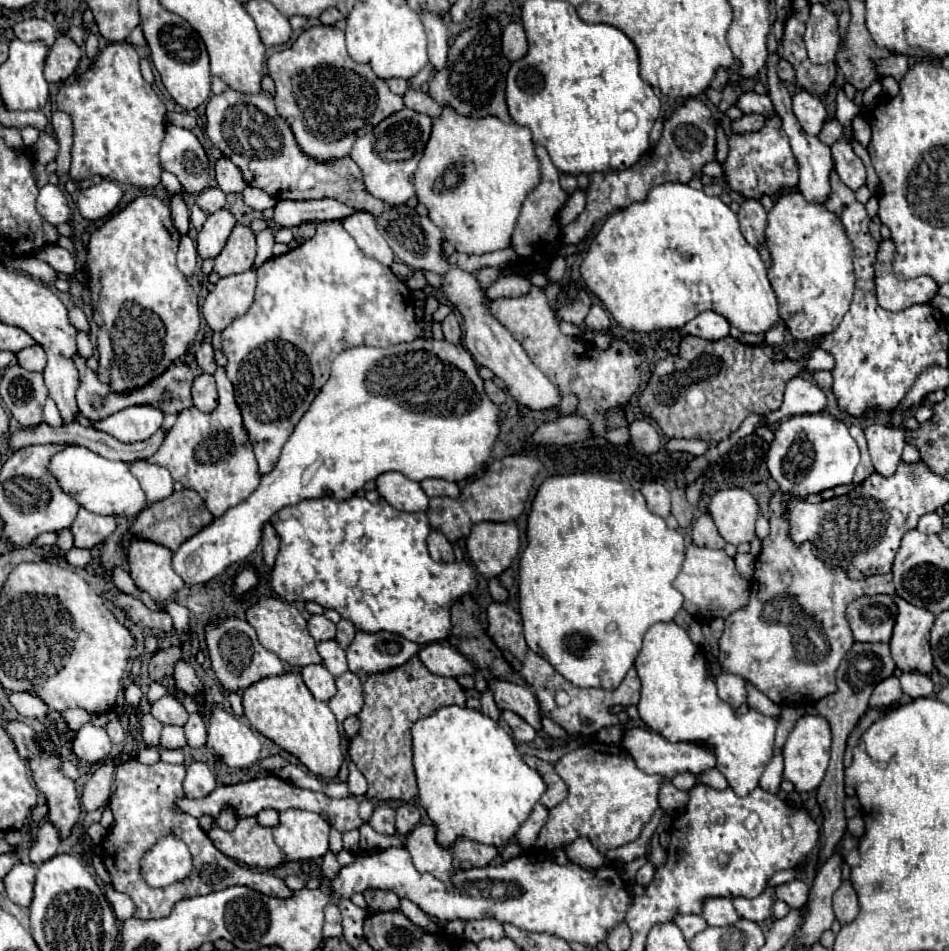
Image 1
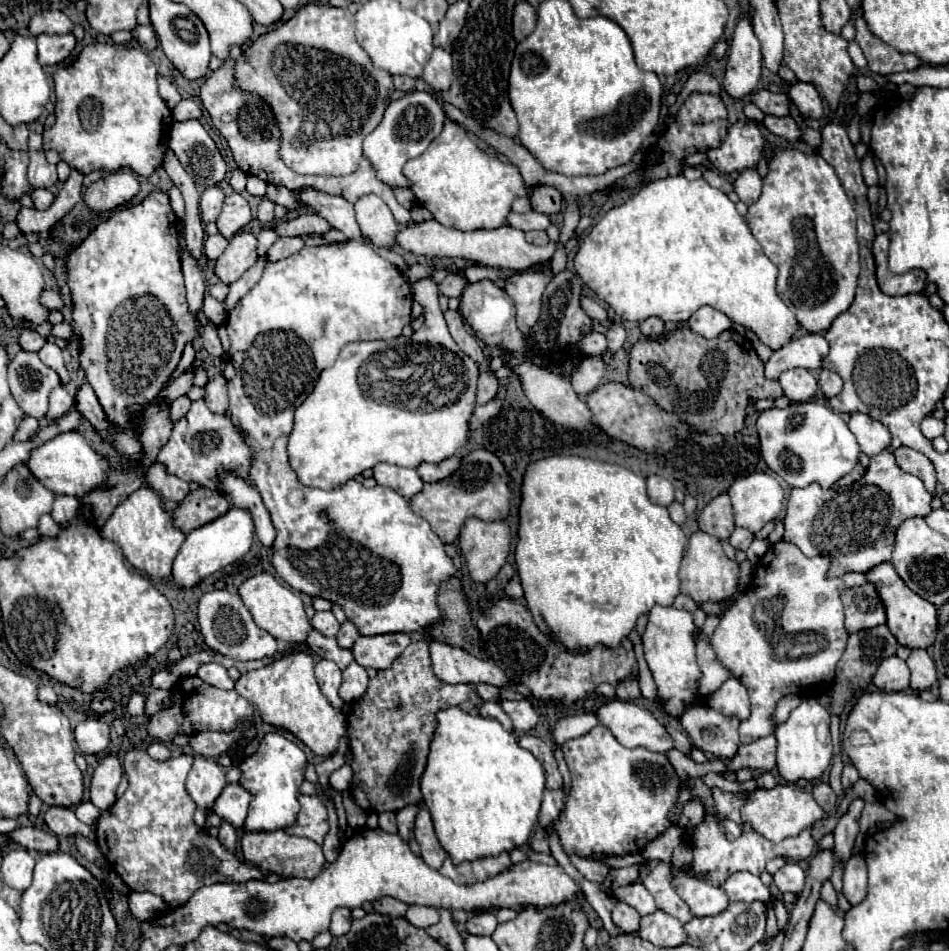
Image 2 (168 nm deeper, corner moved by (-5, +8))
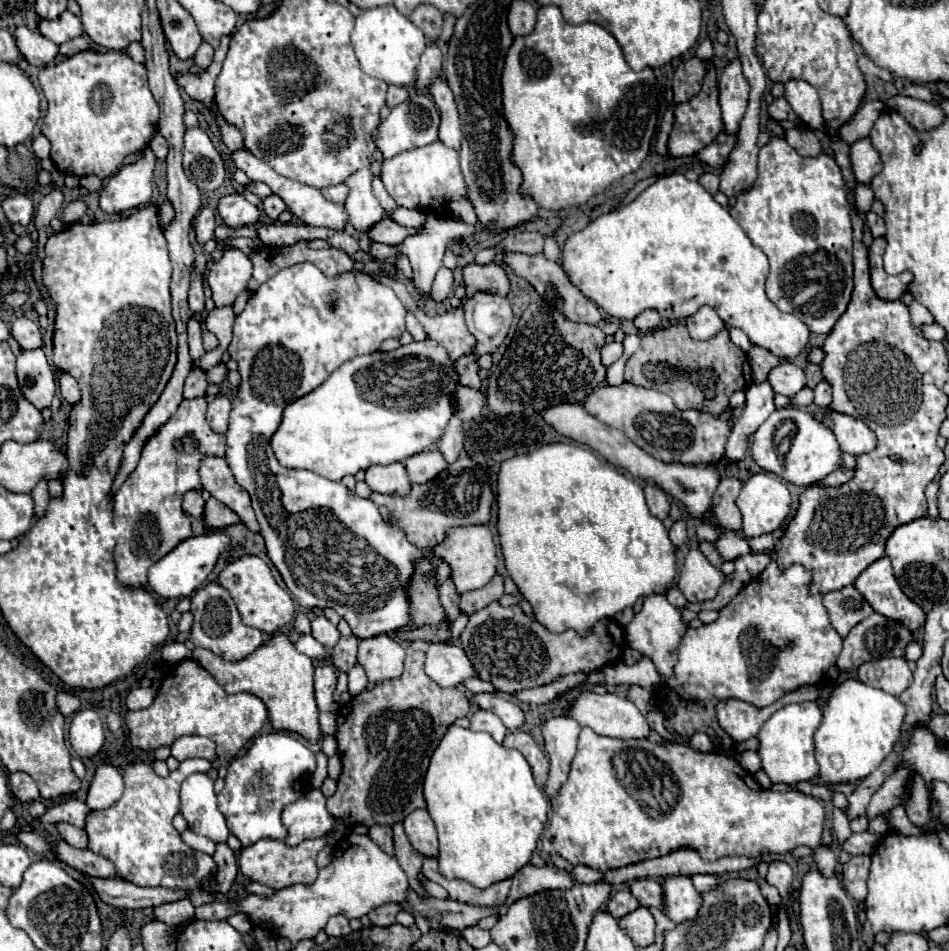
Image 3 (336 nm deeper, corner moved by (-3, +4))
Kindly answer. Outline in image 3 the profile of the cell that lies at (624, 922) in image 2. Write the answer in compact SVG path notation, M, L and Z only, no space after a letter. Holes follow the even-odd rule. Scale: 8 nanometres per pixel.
M617 890L607 902L607 912L613 918L621 918L621 916L633 912L633 908L637 908L637 906L639 906L639 902L635 900L635 896L629 890Z

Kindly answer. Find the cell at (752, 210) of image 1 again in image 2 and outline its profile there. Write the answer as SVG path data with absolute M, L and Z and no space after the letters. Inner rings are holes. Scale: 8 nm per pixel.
M743 170L737 176L733 188L735 188L739 200L745 202L747 206L751 206L751 204L755 204L755 200L759 200L763 182L761 182L761 178L759 178L759 174L755 170Z

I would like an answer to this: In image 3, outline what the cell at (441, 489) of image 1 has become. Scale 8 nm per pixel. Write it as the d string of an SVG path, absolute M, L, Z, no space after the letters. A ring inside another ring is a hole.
M437 450L419 452L405 460L405 468L407 468L411 484L425 484L425 482L433 480L441 470L445 470L445 466L447 466L447 462L445 462L443 454Z

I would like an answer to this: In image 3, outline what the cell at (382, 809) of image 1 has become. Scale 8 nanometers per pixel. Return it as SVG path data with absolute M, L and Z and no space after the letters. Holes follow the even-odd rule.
M371 826L369 838L389 856L393 856L393 832L389 826Z

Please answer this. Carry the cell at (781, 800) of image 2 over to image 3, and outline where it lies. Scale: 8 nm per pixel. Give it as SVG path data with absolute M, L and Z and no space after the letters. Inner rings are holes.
M583 728L569 778L551 800L551 806L555 806L553 818L541 836L543 854L559 854L573 866L583 864L601 872L659 858L681 848L693 848L703 860L715 862L723 856L757 858L767 854L787 854L797 846L811 846L815 850L815 864L825 876L833 876L837 866L835 854L821 846L825 810L817 798L799 790L765 790L735 758L721 752L695 752L683 742L655 744L647 738L619 740Z

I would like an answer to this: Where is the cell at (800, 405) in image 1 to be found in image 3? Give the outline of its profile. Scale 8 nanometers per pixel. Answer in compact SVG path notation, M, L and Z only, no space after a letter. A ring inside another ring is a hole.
M783 362L775 366L769 372L767 380L775 392L785 394L785 396L795 396L807 384L805 372L799 366L793 366L791 362Z

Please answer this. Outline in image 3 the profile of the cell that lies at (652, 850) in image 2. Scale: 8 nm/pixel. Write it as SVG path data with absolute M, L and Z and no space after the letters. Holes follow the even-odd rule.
M667 876L663 880L663 912L675 924L691 920L701 906L701 896L687 876Z

